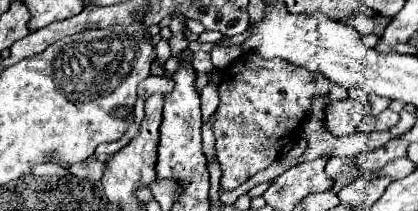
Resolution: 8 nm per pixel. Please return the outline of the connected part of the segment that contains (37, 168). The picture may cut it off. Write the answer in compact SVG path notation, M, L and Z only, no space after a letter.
M43 163L43 164L35 164L32 166L31 173L37 176L51 176L57 175L61 177L61 175L65 175L65 173L69 173L68 170L53 164L53 163Z

